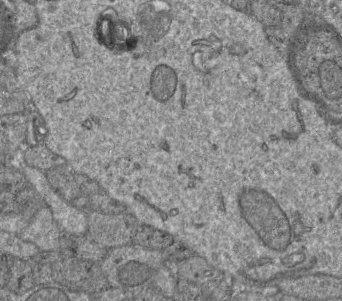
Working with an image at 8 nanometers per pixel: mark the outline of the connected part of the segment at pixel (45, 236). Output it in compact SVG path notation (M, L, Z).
M47 205L42 206L29 225L18 235L20 239L35 244L40 252L55 251L60 247L61 230Z

